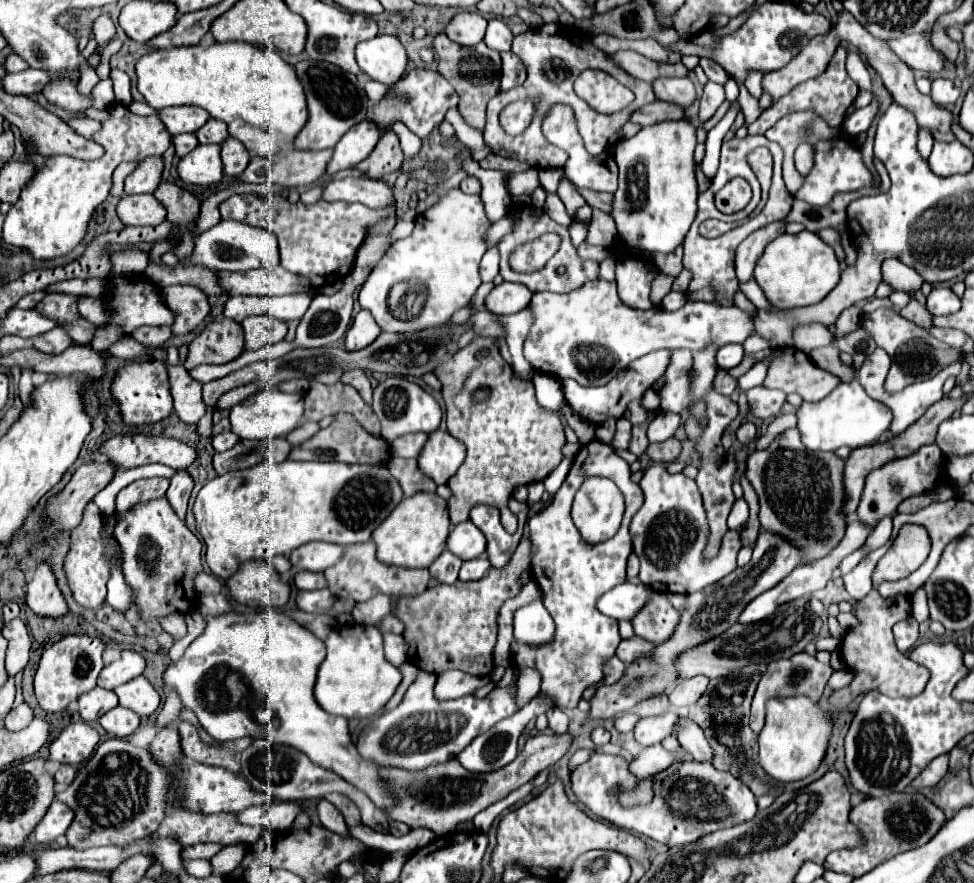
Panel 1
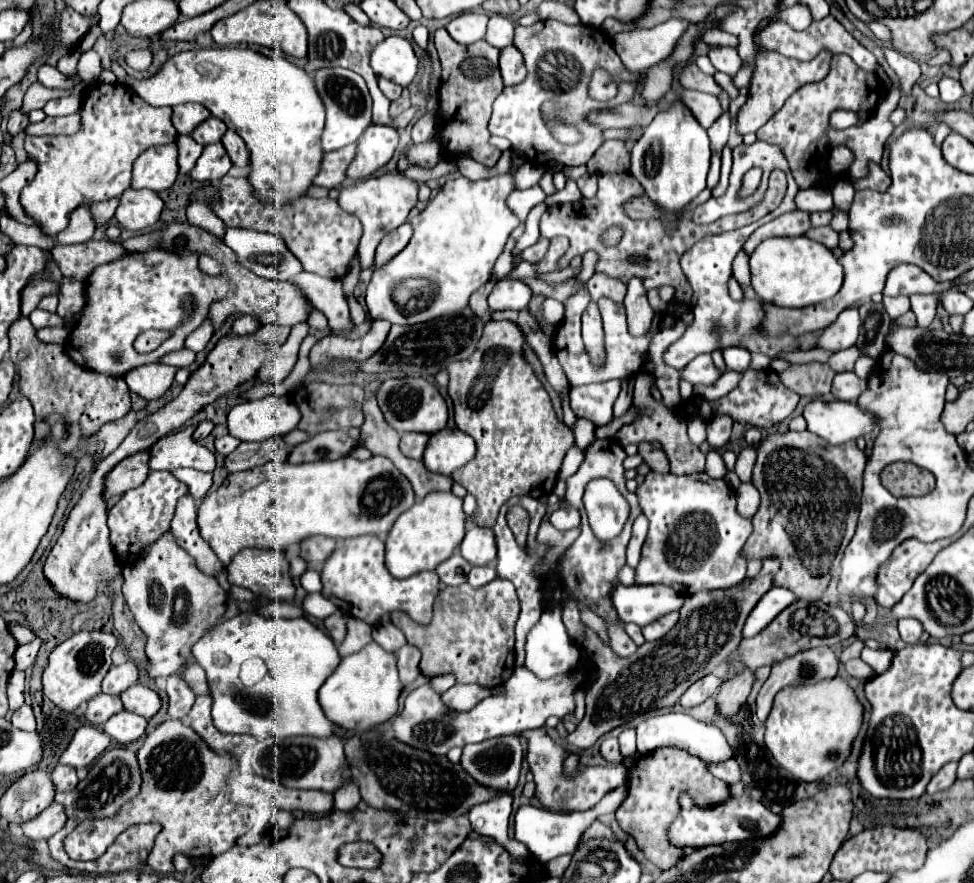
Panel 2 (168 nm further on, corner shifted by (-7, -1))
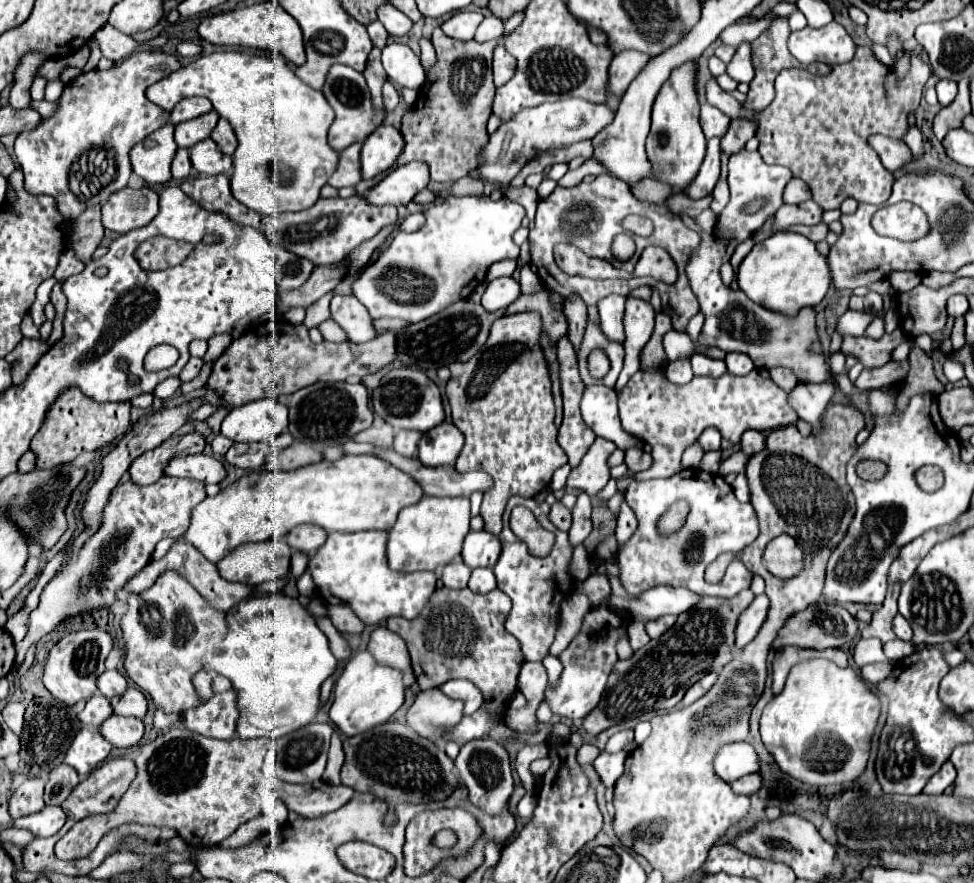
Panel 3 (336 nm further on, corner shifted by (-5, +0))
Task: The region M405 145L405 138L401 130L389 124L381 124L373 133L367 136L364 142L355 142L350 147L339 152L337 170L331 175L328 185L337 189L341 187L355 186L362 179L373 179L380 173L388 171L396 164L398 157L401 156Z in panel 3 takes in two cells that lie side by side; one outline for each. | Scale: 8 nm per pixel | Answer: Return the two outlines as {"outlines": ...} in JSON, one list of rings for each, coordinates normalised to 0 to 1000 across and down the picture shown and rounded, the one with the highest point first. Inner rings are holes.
{"outlines":[[[[391,140],[372,161],[370,185],[372,203],[383,203],[407,186],[416,164],[412,147]]],[[[364,161],[348,172],[346,193],[340,198],[337,210],[346,214],[364,211],[372,204],[370,172],[372,161]]]]}

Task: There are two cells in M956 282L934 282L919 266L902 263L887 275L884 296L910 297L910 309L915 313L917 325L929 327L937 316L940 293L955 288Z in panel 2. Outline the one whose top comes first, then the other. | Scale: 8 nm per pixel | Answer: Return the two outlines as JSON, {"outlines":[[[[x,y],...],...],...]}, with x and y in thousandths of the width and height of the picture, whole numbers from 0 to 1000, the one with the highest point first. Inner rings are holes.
{"outlines":[[[[926,298],[914,306],[906,333],[916,336],[934,336],[938,333],[970,332],[980,324],[982,319],[979,318],[975,318],[975,320],[959,319],[944,301]]],[[[965,332],[934,335],[934,350],[939,354],[941,368],[948,371],[954,370],[958,360],[962,358],[961,350],[964,341]]]]}

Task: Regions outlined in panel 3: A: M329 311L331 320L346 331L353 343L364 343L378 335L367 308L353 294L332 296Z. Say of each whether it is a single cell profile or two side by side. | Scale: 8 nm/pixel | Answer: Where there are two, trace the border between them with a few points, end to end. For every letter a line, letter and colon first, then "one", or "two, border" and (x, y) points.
A: one

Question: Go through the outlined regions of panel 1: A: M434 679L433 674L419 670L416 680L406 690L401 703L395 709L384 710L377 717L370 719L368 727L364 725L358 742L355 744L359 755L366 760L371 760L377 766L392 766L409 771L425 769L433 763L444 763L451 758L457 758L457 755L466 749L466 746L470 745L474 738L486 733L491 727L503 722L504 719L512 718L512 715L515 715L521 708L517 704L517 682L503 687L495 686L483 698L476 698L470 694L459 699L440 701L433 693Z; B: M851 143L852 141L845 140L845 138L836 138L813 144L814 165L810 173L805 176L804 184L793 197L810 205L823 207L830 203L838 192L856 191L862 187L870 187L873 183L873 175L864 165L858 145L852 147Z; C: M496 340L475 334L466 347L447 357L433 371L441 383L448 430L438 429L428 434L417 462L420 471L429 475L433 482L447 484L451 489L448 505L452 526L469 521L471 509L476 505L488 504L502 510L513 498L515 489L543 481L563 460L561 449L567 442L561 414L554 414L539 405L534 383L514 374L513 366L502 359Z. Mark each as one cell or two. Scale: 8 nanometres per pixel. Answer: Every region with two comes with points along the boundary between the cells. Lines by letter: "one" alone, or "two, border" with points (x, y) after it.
A: one
B: one
C: two, border (447, 431), (457, 438), (466, 450), (465, 458), (449, 477), (447, 483)

